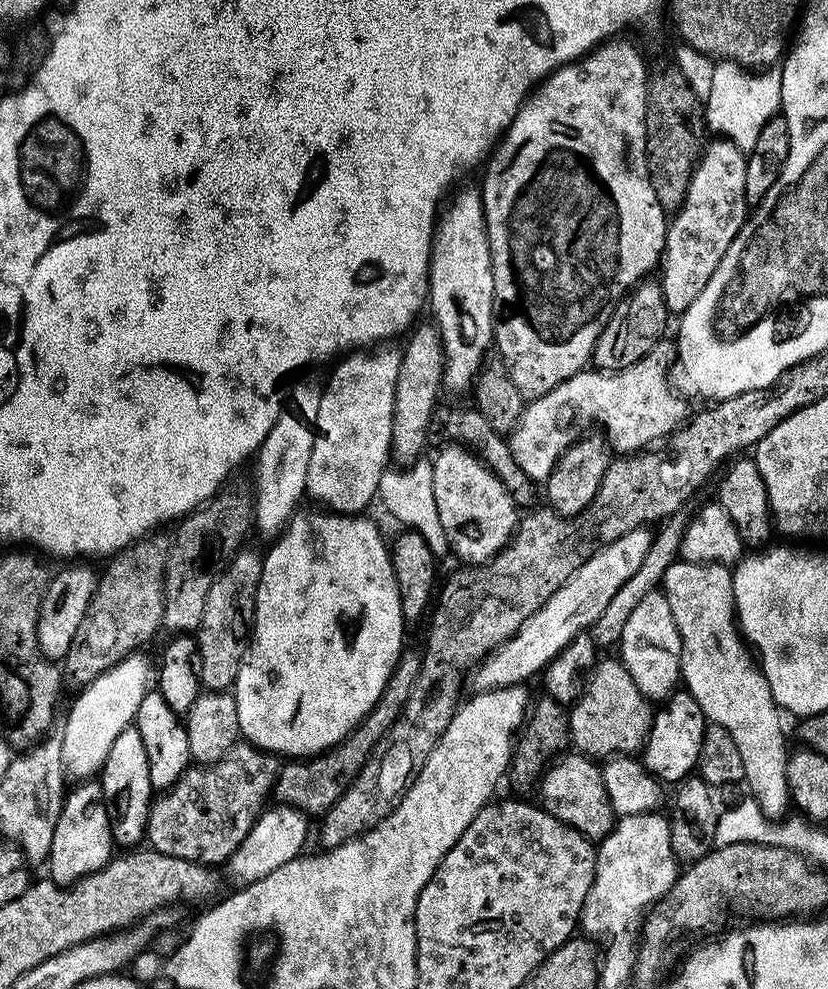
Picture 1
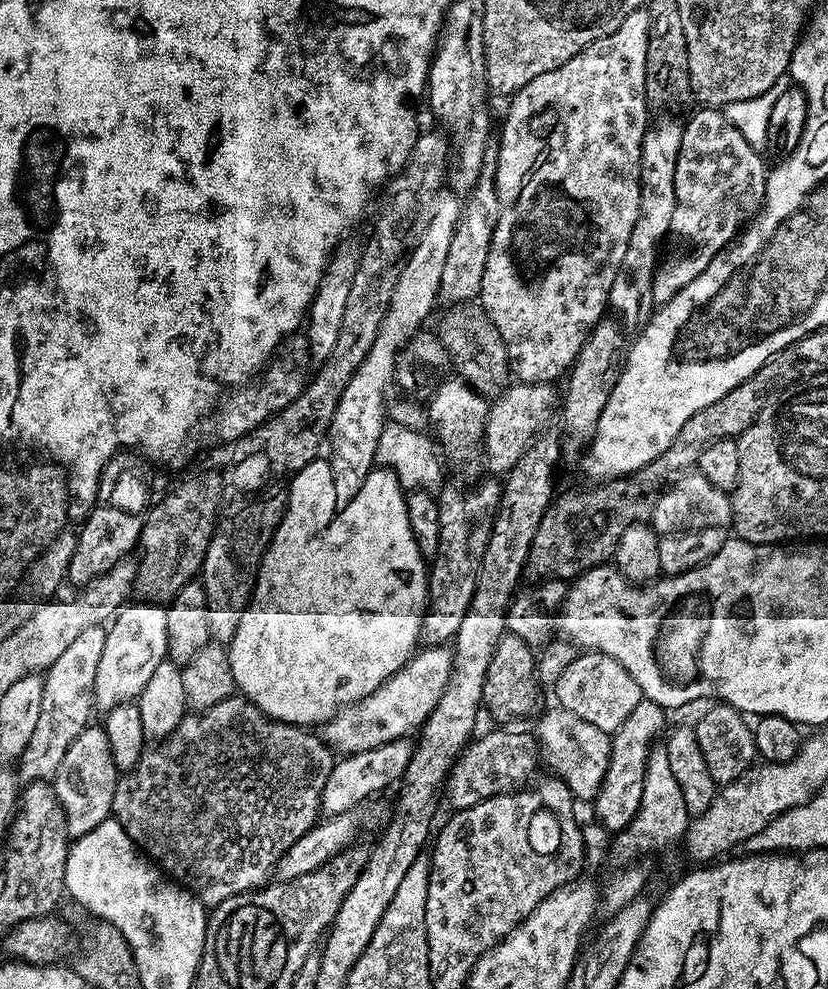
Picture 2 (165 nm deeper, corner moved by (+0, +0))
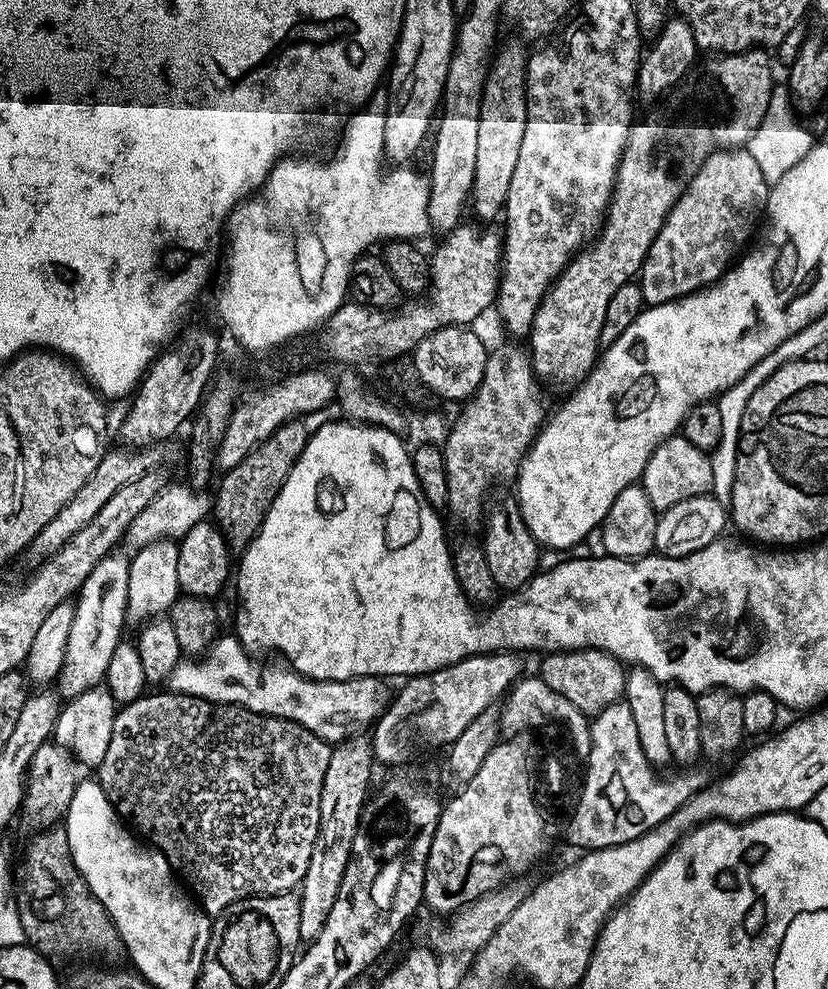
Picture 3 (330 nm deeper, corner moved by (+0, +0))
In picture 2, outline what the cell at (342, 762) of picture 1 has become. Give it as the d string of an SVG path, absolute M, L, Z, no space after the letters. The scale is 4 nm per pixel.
M496 478L488 479L492 480L482 481L477 488L459 488L452 484L449 488L448 485L441 487L438 493L440 533L438 550L431 557L428 568L428 609L424 611L420 627L421 645L447 645L458 634L458 626L462 626L466 610L470 610L470 598L474 598L482 554L486 554L490 530L494 526L494 518L500 505L501 481Z

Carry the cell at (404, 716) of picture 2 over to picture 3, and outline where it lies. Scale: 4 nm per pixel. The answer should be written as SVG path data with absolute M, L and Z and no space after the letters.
M217 635L203 656L181 659L168 676L167 687L215 704L237 704L263 716L289 720L333 746L371 729L390 703L390 692L388 696L388 688L384 685L387 683L379 676L312 680L283 663L263 664L235 635L224 635Z

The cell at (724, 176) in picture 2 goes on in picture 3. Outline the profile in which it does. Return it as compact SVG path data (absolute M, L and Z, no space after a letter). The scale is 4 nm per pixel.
M721 150L706 158L670 210L640 267L638 283L645 305L668 304L715 284L753 239L752 231L768 207L769 191L770 183L746 150Z

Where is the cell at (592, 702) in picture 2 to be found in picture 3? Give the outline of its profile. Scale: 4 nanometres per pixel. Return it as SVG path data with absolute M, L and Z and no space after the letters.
M574 648L571 652L548 652L545 657L538 669L540 680L554 694L562 694L582 715L591 718L606 706L621 703L628 673L616 656L597 648Z

